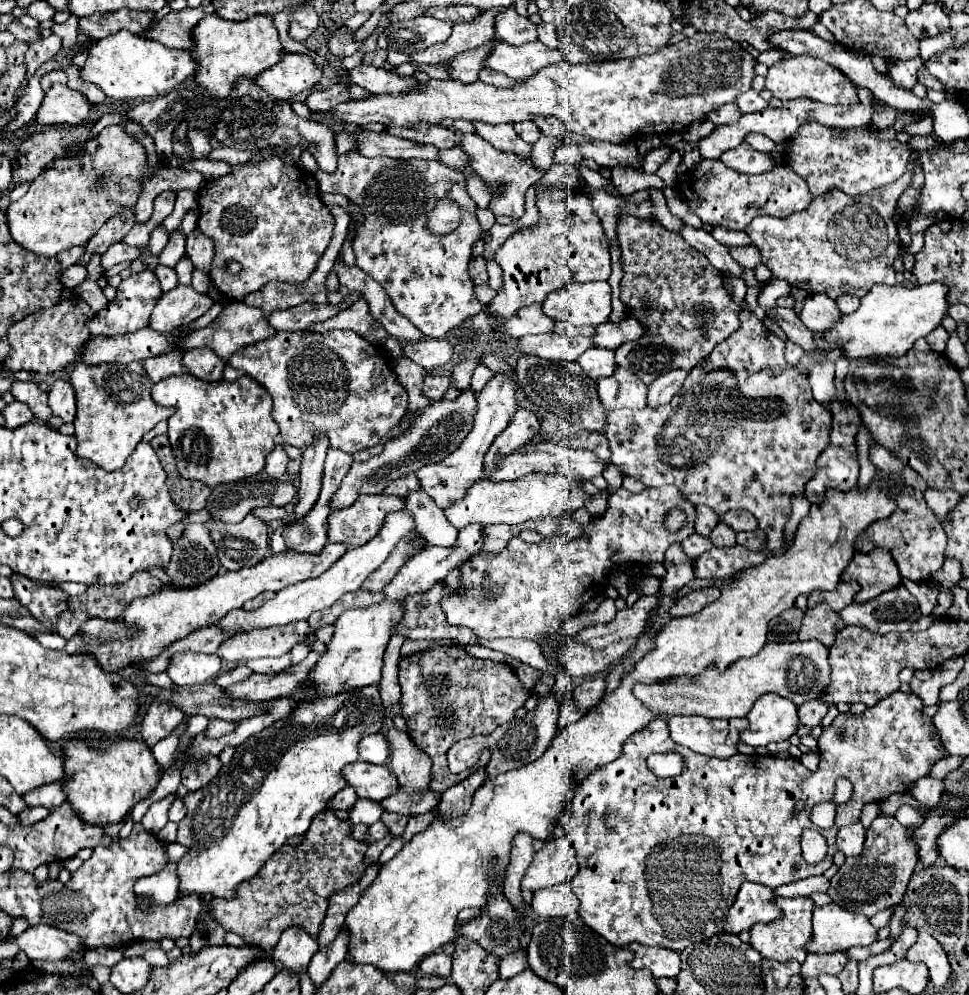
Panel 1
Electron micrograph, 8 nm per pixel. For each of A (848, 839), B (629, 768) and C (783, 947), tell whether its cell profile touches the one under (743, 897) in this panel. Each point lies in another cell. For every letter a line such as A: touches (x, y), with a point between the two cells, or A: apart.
A: apart
B: touches (736, 895)
C: touches (772, 921)

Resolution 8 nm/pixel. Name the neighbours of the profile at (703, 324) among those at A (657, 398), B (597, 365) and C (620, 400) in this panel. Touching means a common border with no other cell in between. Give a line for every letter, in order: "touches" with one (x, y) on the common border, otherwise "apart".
A: touches (667, 372)
B: touches (615, 358)
C: touches (640, 379)

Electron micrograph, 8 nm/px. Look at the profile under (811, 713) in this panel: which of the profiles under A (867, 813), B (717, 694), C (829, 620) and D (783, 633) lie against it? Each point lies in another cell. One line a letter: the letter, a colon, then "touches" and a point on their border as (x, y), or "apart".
A: apart
B: touches (809, 700)
C: apart
D: apart

